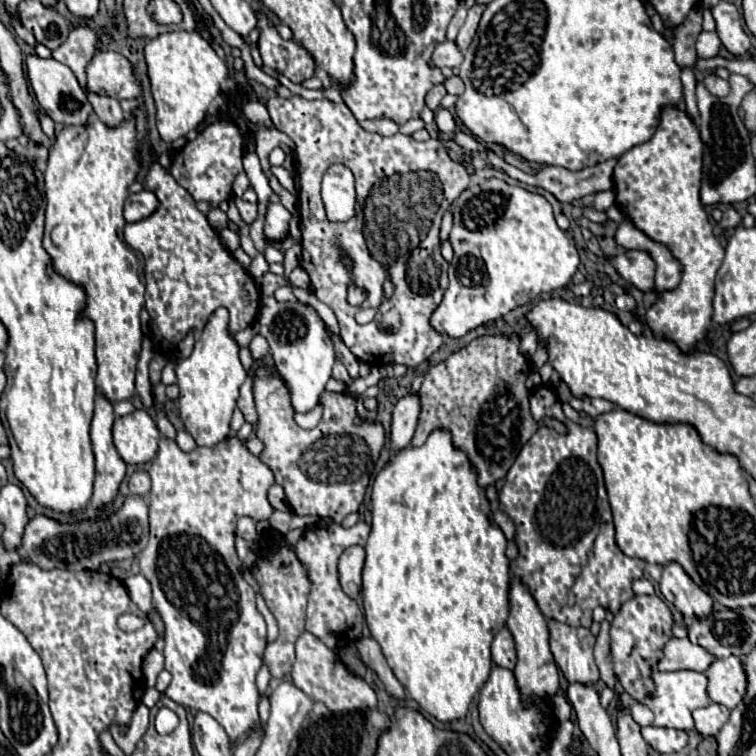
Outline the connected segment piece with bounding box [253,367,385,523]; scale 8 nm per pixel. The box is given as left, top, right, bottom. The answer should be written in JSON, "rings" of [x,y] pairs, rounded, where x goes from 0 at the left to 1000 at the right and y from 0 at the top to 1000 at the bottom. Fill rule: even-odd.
{"rings":[[[343,485],[335,501],[337,536],[343,546],[340,578],[351,586],[343,607],[358,618],[366,642],[377,647],[377,657],[388,679],[438,684],[451,692],[480,665],[488,642],[488,618],[501,607],[509,586],[509,570],[499,560],[472,557],[470,528],[456,520],[427,520],[427,554],[414,570],[401,570],[388,557],[388,538],[377,507],[358,485]]]}

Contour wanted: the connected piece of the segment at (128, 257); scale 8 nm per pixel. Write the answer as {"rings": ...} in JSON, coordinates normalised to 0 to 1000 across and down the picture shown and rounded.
{"rings":[[[120,149],[112,168],[86,168],[75,179],[58,228],[62,272],[57,329],[65,335],[70,356],[81,366],[110,380],[115,388],[110,419],[126,427],[126,467],[131,483],[128,515],[147,533],[171,530],[179,522],[179,485],[184,478],[189,446],[184,411],[192,401],[192,374],[184,369],[183,340],[168,327],[160,311],[160,303],[167,296],[163,290],[163,269],[171,258],[168,247],[179,239],[184,224],[179,187],[181,173],[173,155],[165,157],[155,171],[144,171],[126,149]]]}

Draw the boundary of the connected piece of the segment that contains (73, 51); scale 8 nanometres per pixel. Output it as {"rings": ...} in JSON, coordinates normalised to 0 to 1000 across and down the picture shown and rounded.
{"rings":[[[99,36],[94,38],[89,54],[70,67],[70,78],[86,83],[107,107],[107,115],[112,115],[112,86],[126,70],[126,57],[126,44],[118,36]]]}

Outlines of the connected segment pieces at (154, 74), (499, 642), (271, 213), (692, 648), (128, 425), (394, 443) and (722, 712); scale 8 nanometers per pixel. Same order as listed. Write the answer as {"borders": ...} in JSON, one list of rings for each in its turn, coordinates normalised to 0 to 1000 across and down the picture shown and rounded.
{"borders":[[[[258,41],[213,44],[192,60],[189,73],[208,142],[210,179],[218,189],[229,189],[266,165],[279,134],[292,123],[292,112],[300,104],[300,89],[274,52]]],[[[665,829],[652,851],[649,851],[649,869],[652,874],[660,880],[660,882],[668,882],[668,885],[681,885],[681,877],[684,877],[684,864],[681,864],[681,851],[679,851],[679,843],[673,837],[671,829]]],[[[361,269],[351,282],[351,313],[358,321],[369,321],[382,311],[385,284],[372,269]]],[[[888,845],[877,853],[877,869],[864,880],[869,888],[898,888],[898,885],[917,885],[933,888],[946,869],[933,864],[925,853],[917,853],[911,845]]],[[[194,544],[152,552],[149,586],[168,615],[192,615],[208,602],[210,567]]],[[[536,522],[525,530],[517,554],[517,597],[525,599],[544,586],[554,552],[554,525]]],[[[938,930],[935,935],[917,940],[919,964],[927,972],[948,972],[956,962],[956,956],[964,951],[964,938],[951,930]]]]}

